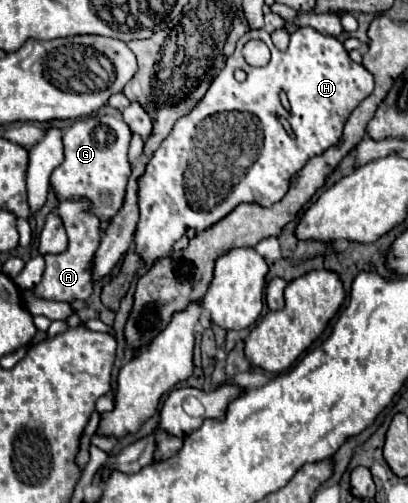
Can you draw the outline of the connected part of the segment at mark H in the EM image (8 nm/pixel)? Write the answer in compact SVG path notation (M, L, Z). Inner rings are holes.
M301 28L291 34L289 48L285 52L275 48L271 36L265 30L253 30L241 36L235 52L229 56L225 68L209 86L205 98L195 110L191 110L189 116L175 122L171 134L161 142L139 180L141 218L133 236L133 250L139 256L139 262L149 266L159 258L169 256L173 244L187 232L187 228L201 232L225 218L241 202L257 202L261 206L273 206L279 202L287 194L291 178L303 170L305 162L317 154L323 154L329 146L335 146L341 140L345 120L349 118L351 110L355 110L355 106L371 94L371 90L373 76L361 64L355 64L349 58L345 46L333 36L319 34L313 28ZM251 38L263 40L271 50L271 60L263 68L247 66L243 60L243 44ZM235 70L243 70L247 80L237 82L233 78ZM281 90L287 94L291 110L281 106ZM277 116L283 116L289 122L293 136L285 132Z

